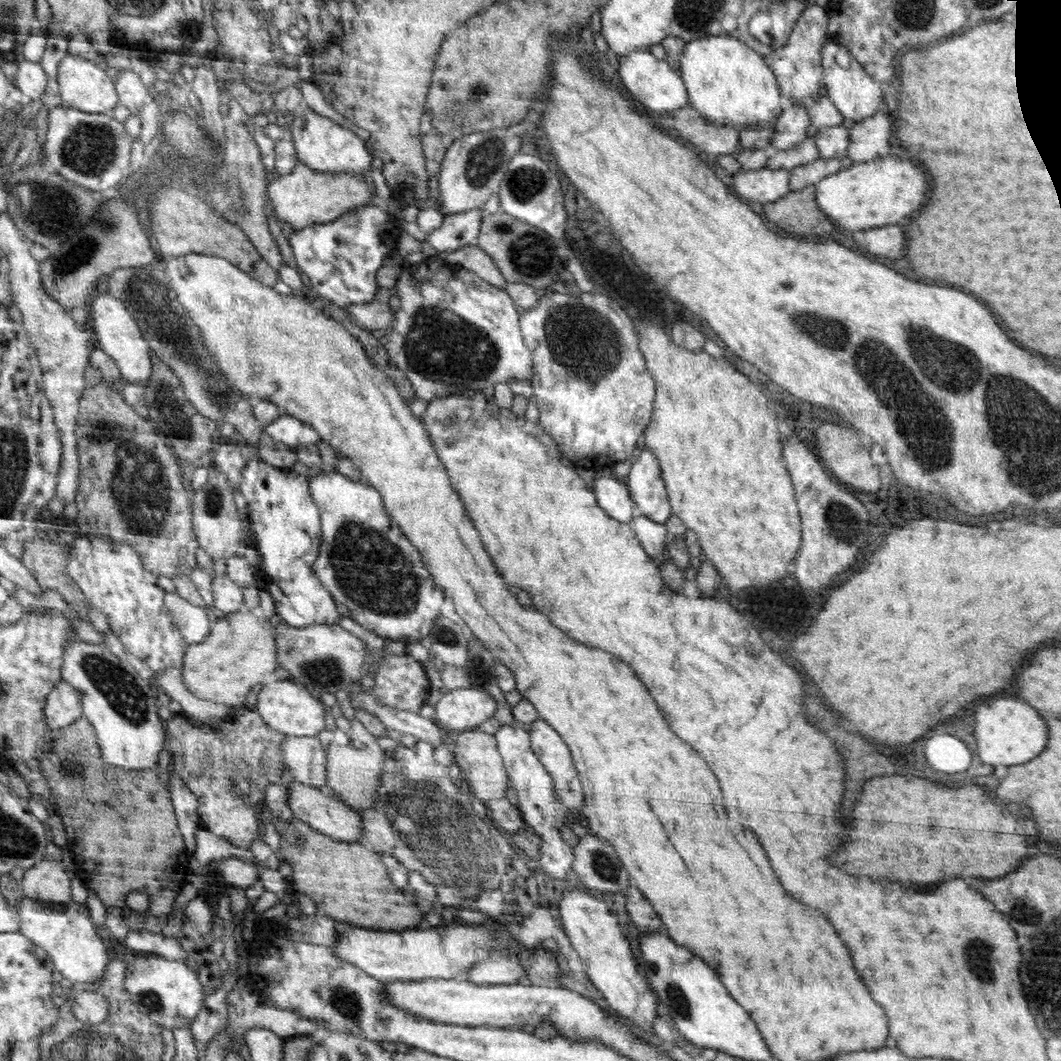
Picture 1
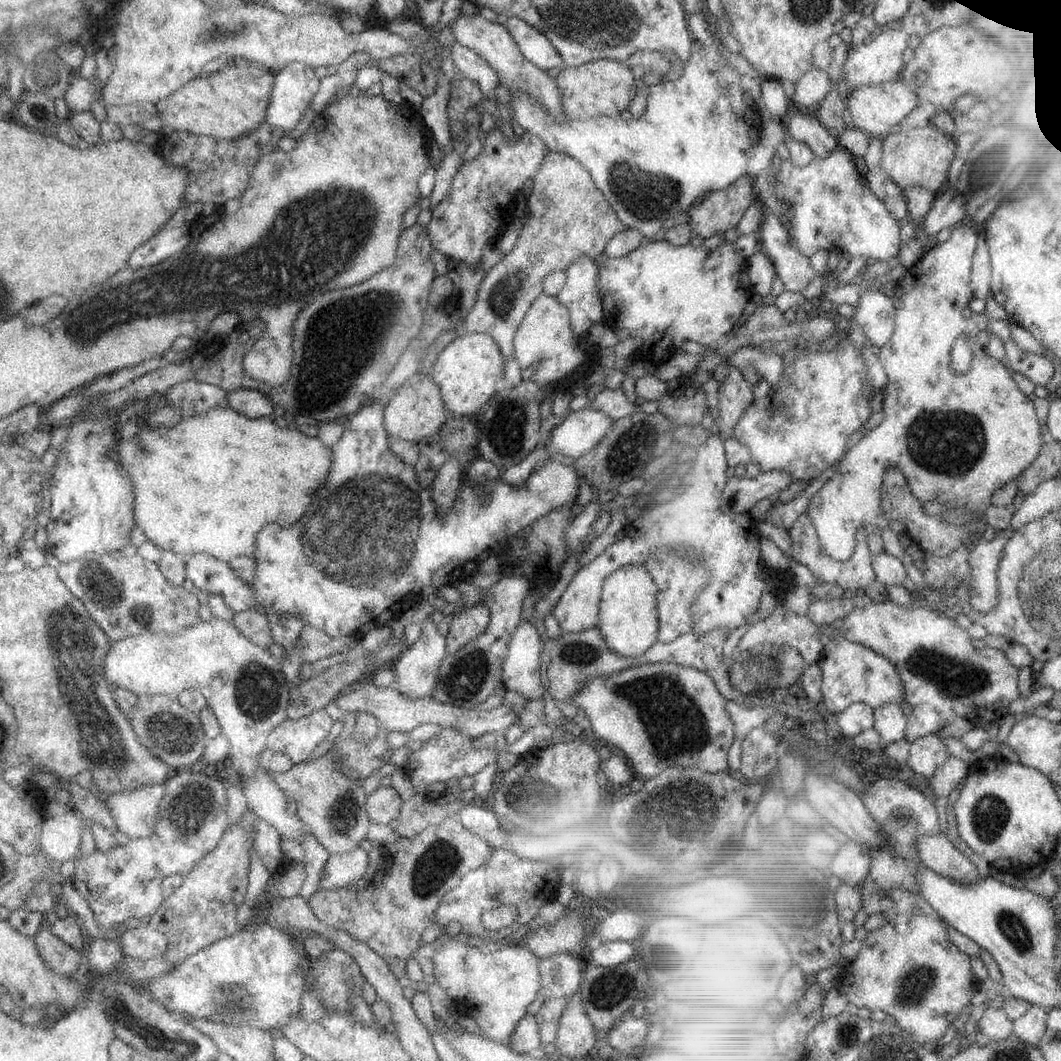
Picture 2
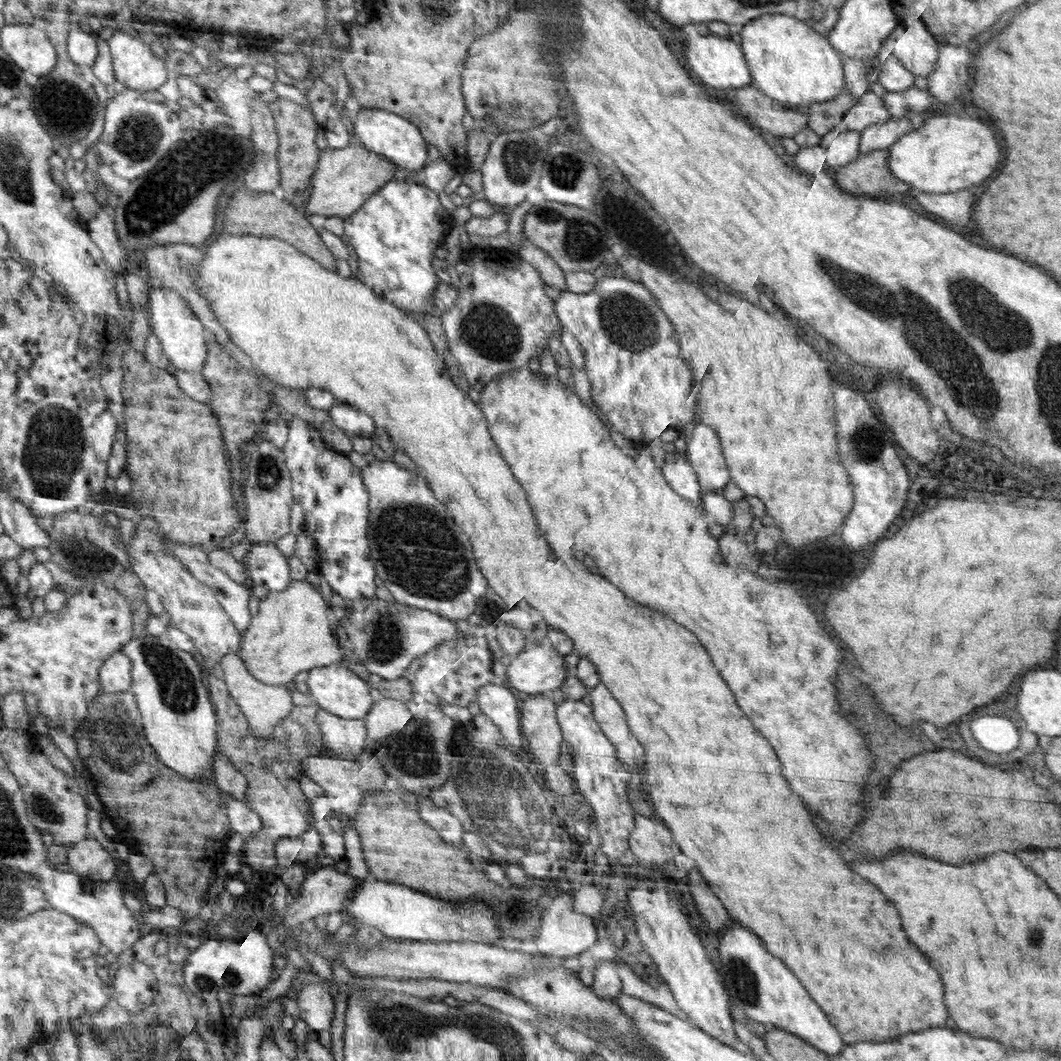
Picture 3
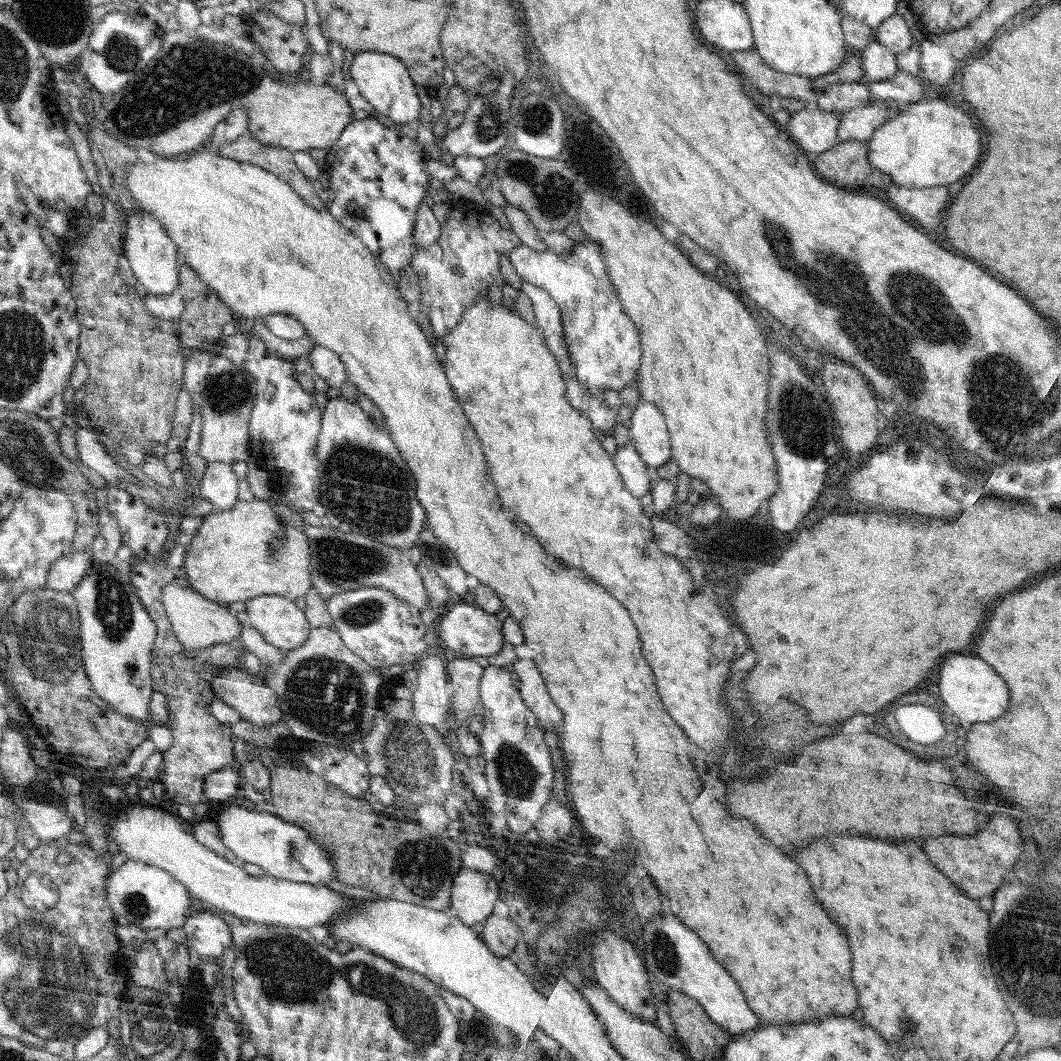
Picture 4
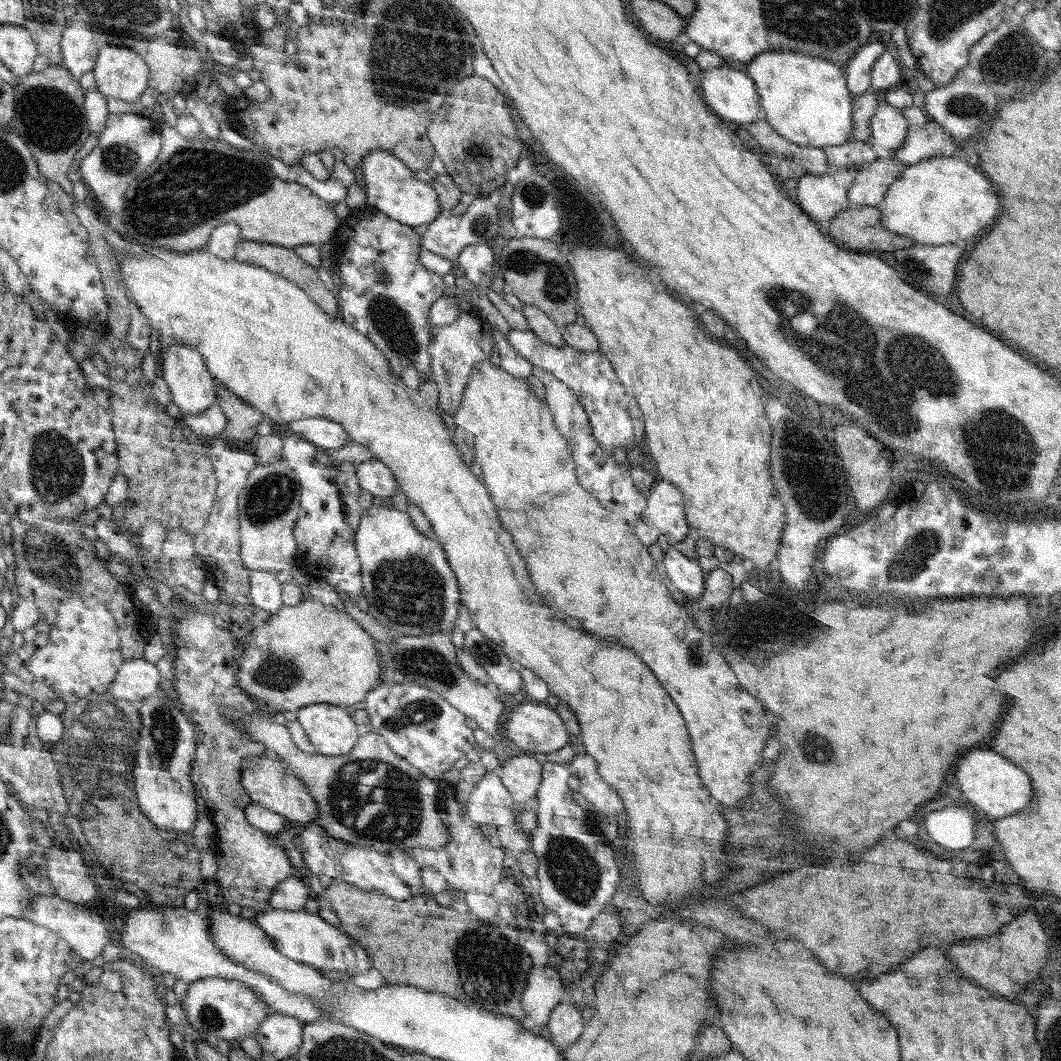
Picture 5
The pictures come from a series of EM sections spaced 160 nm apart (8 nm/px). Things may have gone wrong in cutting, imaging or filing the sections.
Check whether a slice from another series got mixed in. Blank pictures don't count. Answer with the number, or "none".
2

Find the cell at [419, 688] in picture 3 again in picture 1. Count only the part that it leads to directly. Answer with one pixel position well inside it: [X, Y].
[400, 682]

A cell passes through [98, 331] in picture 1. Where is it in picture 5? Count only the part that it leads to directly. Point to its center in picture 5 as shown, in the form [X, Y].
[191, 387]

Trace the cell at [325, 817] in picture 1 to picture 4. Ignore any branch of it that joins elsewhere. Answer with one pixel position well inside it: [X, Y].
[257, 703]

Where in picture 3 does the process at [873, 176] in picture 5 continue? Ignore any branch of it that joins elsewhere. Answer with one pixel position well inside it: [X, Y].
[882, 136]

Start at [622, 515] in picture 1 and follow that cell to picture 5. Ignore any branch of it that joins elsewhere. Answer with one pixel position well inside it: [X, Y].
[687, 575]

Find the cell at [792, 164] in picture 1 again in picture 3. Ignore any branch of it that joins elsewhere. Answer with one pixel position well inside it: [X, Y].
[869, 111]

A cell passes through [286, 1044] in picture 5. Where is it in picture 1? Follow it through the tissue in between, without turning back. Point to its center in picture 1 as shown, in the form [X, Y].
[266, 1049]

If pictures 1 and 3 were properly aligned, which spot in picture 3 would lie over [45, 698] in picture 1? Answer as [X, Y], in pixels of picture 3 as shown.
[91, 677]

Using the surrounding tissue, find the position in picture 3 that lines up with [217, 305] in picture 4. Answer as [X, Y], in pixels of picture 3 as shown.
[253, 384]

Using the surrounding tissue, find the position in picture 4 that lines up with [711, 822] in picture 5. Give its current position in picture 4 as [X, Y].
[657, 734]

